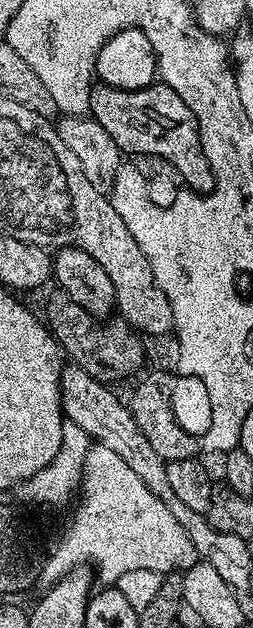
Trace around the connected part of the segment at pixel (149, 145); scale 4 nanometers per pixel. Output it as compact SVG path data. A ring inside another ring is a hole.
M98 83L90 91L90 112L115 140L123 154L143 153L146 157L163 157L182 176L182 185L202 195L211 188L210 164L198 142L198 123L192 111L166 85L153 83L140 90L120 90Z

